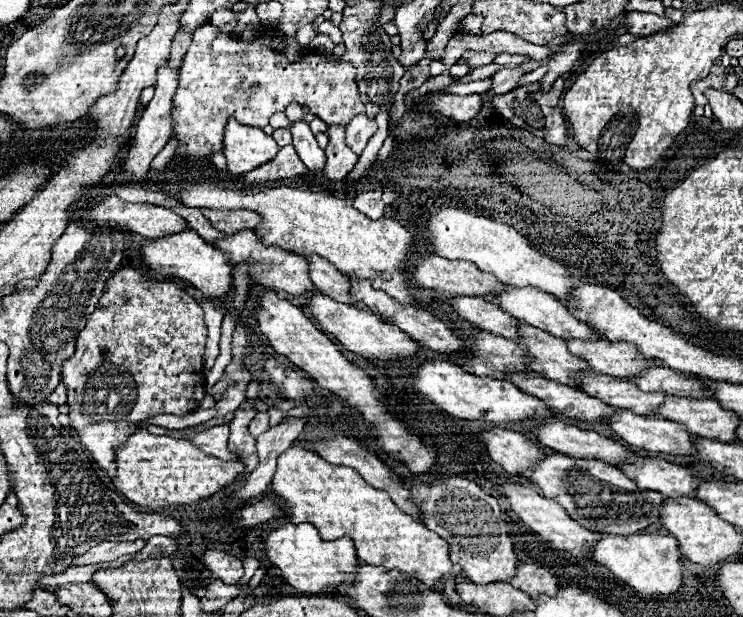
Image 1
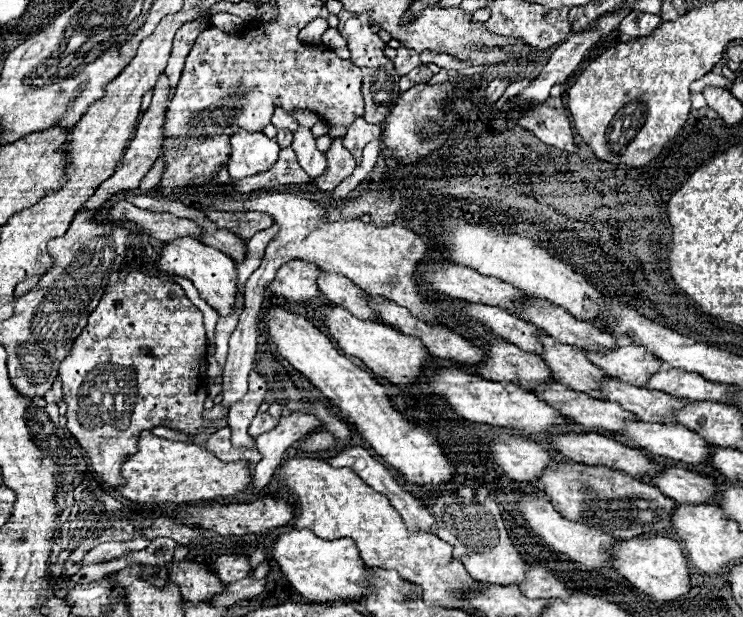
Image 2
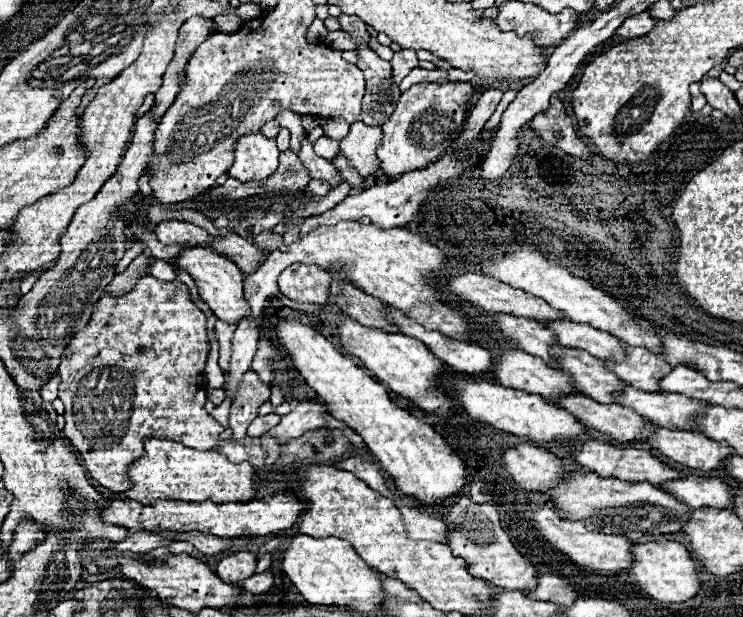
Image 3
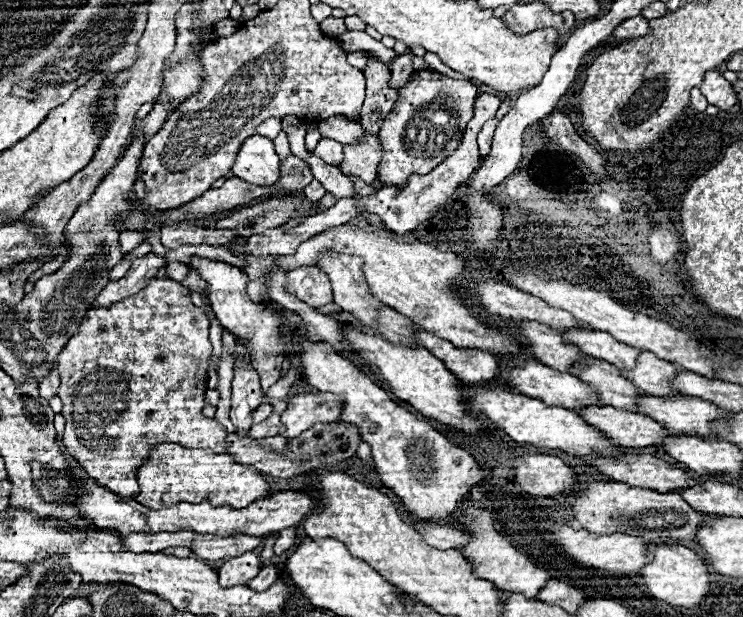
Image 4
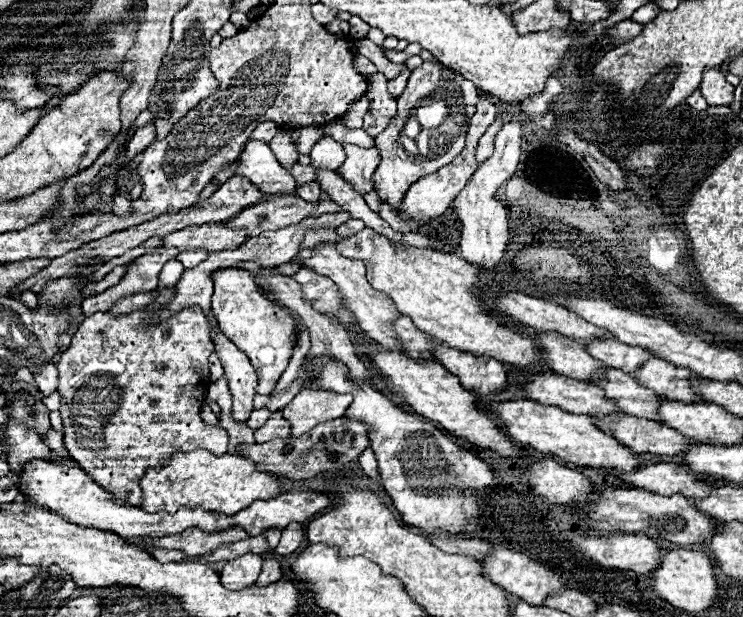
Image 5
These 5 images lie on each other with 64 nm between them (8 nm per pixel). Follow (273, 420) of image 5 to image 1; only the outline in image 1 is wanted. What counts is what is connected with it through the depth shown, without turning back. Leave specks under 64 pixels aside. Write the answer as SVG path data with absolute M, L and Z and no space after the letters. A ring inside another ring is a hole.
M256 412L256 416L254 416L252 422L250 422L250 434L252 434L254 438L258 438L258 436L264 434L268 428L270 428L270 426L268 426L268 414L266 414L266 412Z

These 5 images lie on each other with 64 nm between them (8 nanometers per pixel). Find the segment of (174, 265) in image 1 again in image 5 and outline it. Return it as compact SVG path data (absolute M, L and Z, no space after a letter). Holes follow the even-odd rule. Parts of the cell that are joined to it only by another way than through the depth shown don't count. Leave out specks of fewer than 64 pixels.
M222 268L212 272L214 294L212 294L212 310L220 324L220 332L224 332L252 362L258 374L258 394L270 394L282 372L286 370L294 346L296 346L296 320L292 312L262 292L248 270L240 268Z

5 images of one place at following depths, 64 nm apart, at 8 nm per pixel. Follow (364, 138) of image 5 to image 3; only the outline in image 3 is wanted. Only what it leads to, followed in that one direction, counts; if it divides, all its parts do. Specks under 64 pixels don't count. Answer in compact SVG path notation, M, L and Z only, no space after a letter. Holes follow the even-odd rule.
M322 120L322 128L324 128L324 136L328 136L332 140L338 140L338 142L344 136L348 136L348 132L350 132L350 124L340 122L340 120Z

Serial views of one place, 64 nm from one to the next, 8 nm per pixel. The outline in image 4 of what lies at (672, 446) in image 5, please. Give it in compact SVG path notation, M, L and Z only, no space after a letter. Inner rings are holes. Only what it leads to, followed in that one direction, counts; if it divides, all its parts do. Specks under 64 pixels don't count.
M584 406L578 408L576 412L590 426L600 430L604 436L612 438L618 446L662 448L664 436L670 434L654 420L648 420L648 416L630 410L618 410L612 406Z

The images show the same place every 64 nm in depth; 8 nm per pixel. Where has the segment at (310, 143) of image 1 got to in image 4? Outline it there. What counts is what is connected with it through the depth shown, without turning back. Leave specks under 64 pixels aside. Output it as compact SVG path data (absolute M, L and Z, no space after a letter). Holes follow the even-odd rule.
M312 152L308 154L308 166L310 166L314 178L318 182L322 182L324 188L328 192L332 192L334 196L338 196L338 198L356 196L356 192L352 188L352 182L340 172L338 166L332 166L332 164L326 164L324 160L318 160Z

